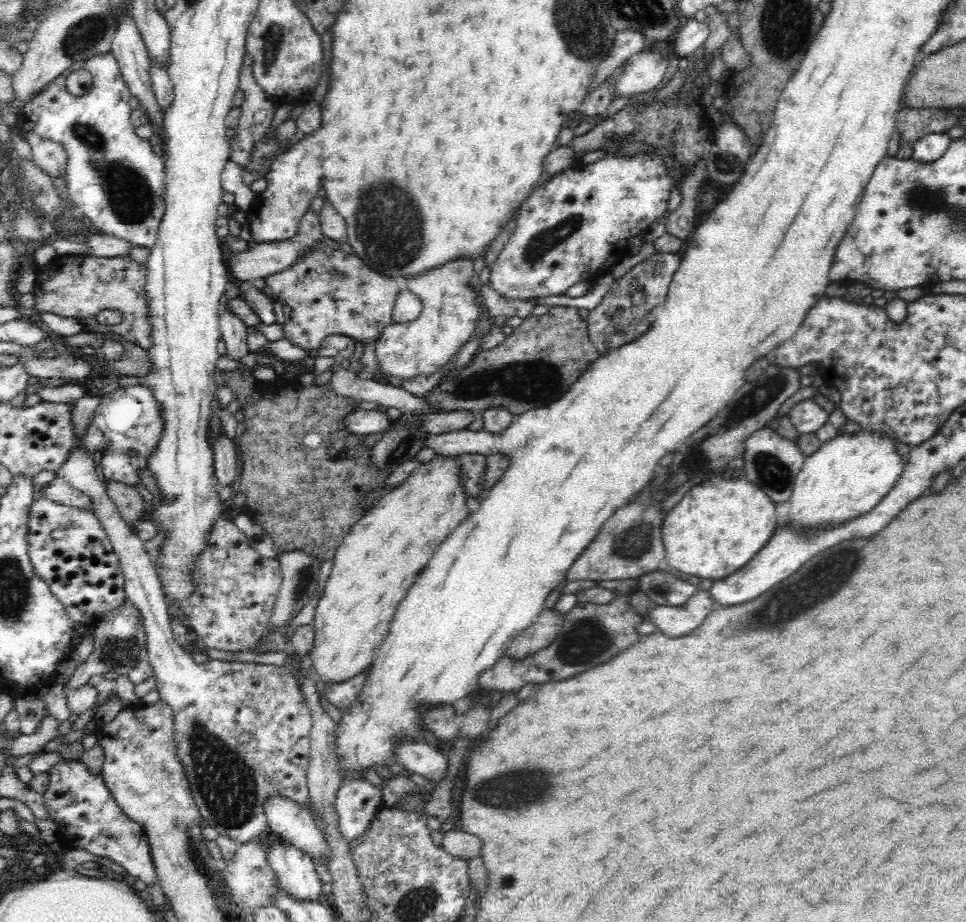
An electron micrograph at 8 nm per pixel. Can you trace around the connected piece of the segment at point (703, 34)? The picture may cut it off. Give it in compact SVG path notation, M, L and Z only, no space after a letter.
M696 19L684 21L678 28L678 32L674 34L668 41L669 49L678 60L684 62L699 46L706 42L708 36L708 25L706 21L700 23Z

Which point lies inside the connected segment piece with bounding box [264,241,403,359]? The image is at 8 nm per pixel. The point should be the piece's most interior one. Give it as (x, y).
(329, 292)

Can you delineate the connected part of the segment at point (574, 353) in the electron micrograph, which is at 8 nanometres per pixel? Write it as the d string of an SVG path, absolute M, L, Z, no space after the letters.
M548 307L542 315L528 315L511 334L505 336L498 346L478 353L475 362L466 367L454 380L434 387L422 398L428 405L434 405L436 409L442 409L442 411L484 412L490 408L500 408L515 417L545 408L552 402L564 398L571 389L571 384L574 384L600 356L601 353L589 338L587 321L580 317L577 308Z

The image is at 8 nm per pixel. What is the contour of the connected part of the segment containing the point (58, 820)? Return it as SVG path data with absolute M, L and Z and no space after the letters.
M67 760L50 769L49 775L50 784L43 795L49 815L57 826L57 840L62 846L86 849L94 859L103 860L115 871L132 876L139 887L150 887L157 883L144 829L122 813L102 777L90 773L81 761Z

